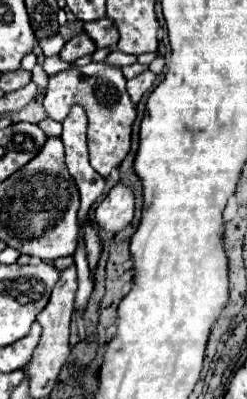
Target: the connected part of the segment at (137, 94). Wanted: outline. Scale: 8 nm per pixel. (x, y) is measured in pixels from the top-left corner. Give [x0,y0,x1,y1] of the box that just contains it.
[127,71,155,103]

